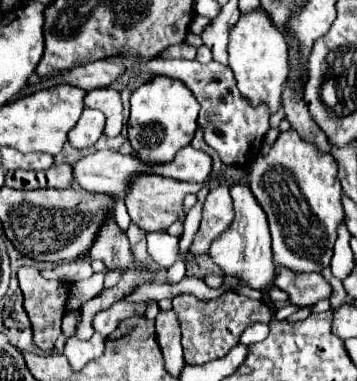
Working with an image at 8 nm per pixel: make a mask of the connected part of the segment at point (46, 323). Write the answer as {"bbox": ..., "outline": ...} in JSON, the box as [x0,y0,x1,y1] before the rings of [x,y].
{"bbox":[17,267,71,351],"outline":[[[22,267],[17,273],[20,289],[23,293],[23,305],[33,325],[33,341],[37,347],[53,351],[55,341],[61,335],[61,319],[65,315],[65,303],[71,291],[67,281],[47,280],[33,267]]]}

